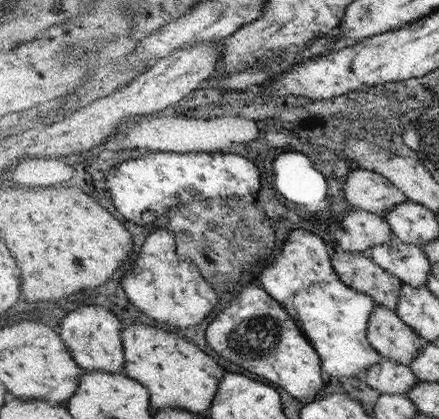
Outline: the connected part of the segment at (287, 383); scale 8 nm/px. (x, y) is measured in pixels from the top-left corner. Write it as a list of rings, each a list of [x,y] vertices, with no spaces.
[[[256,282],[244,287],[232,303],[214,317],[207,330],[209,346],[216,350],[216,354],[234,362],[238,368],[244,368],[256,374],[259,380],[268,380],[268,382],[278,384],[290,396],[312,402],[324,390],[324,380],[322,380],[322,370],[320,370],[321,358],[318,358],[317,349],[304,336],[304,330],[285,311],[285,307]]]

